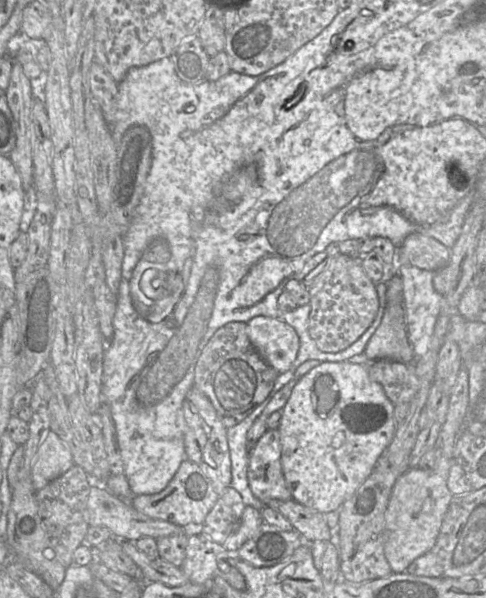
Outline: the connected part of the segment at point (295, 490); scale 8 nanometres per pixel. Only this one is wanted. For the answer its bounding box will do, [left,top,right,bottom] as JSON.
[278,362,397,513]

